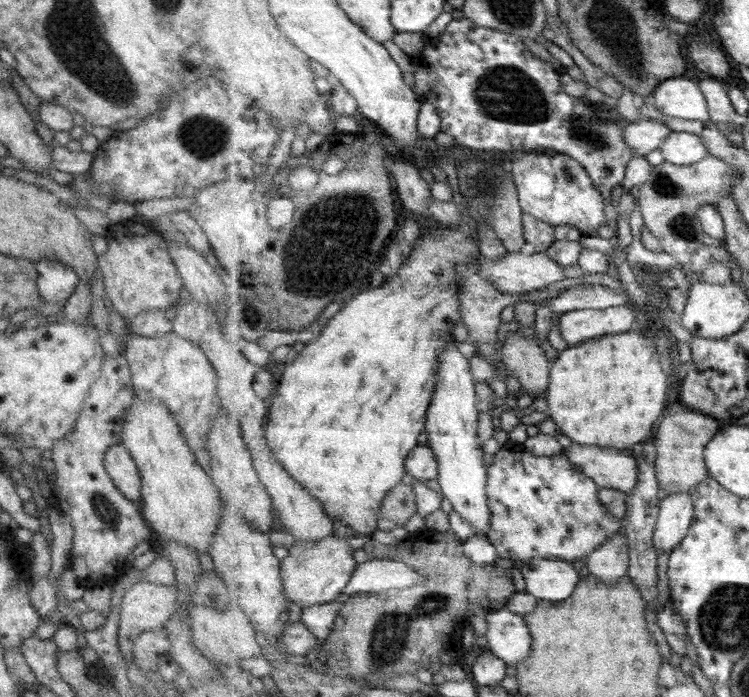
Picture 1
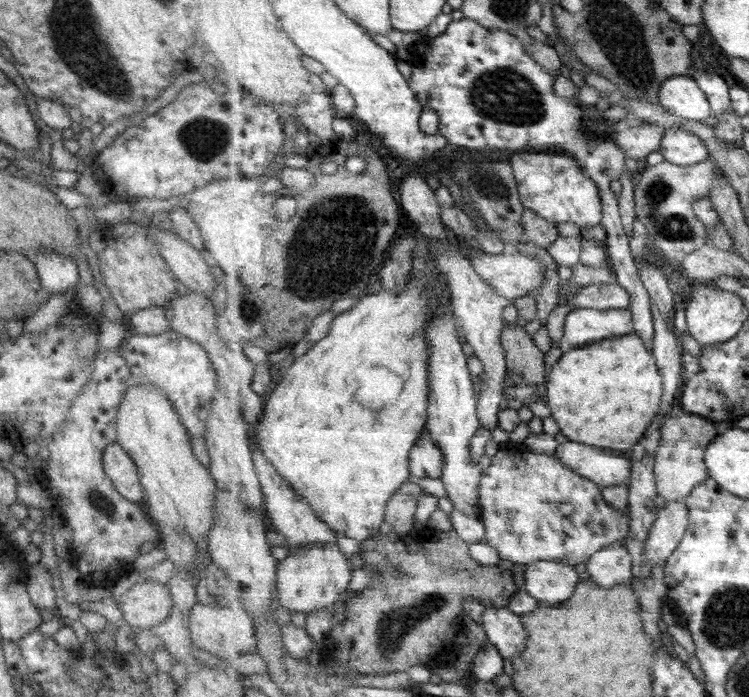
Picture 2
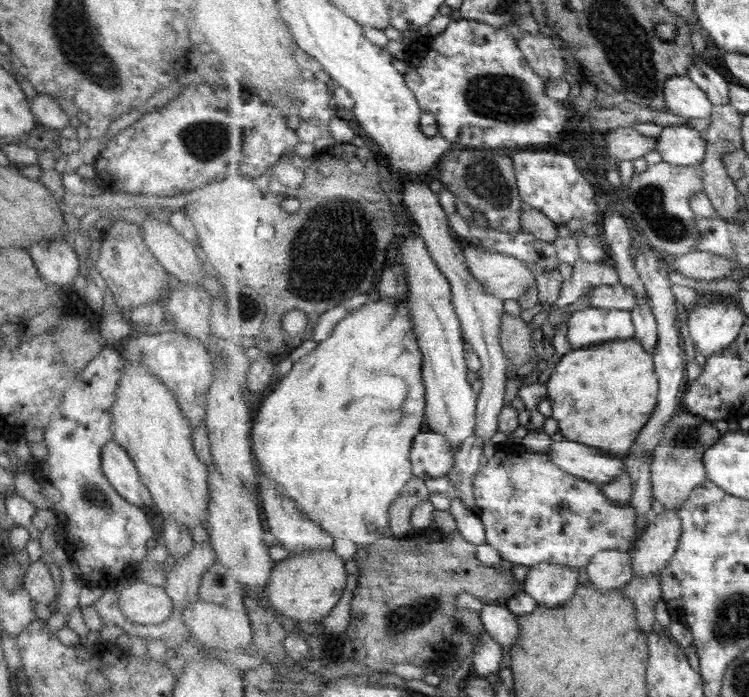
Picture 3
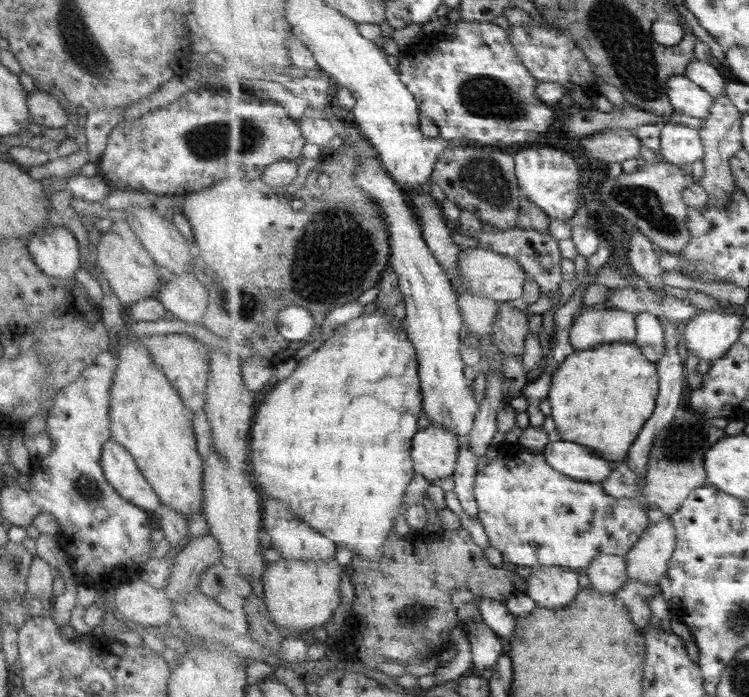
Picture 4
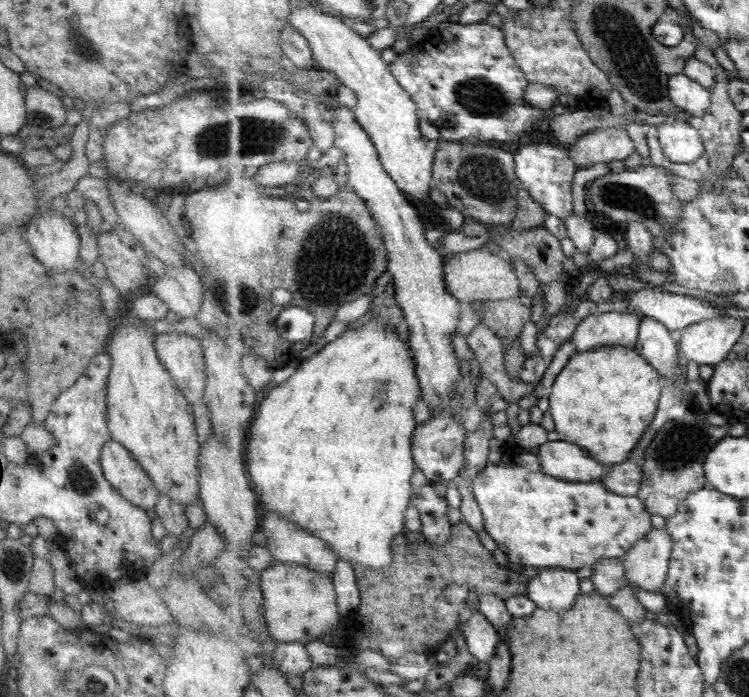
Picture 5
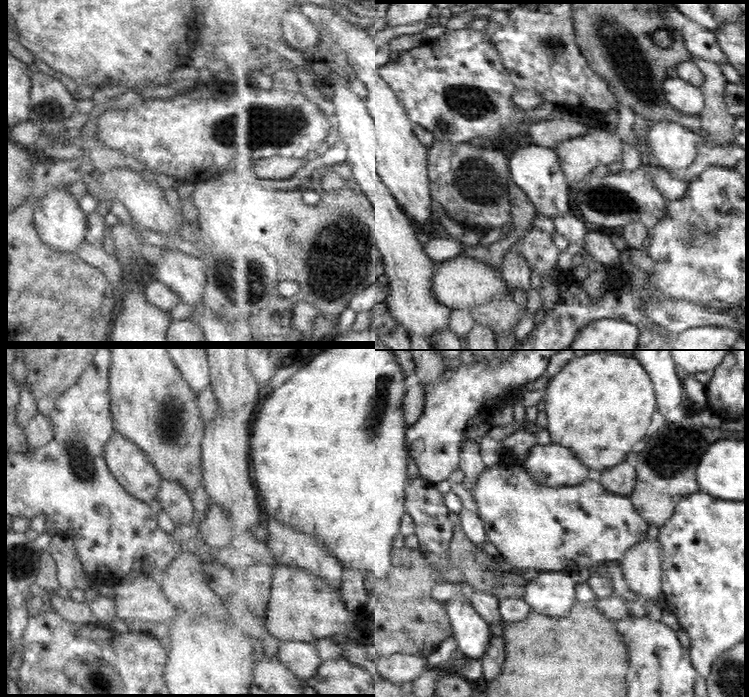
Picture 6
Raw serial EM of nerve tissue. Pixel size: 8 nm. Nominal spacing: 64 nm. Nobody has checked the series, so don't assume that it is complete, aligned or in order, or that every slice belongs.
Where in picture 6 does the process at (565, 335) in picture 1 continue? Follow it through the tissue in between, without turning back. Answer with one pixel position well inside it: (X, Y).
(606, 336)

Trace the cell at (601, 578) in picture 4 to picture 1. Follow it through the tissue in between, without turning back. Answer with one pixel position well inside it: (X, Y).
(611, 561)

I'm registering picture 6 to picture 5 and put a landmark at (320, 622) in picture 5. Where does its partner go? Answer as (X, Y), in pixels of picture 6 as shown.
(326, 618)

